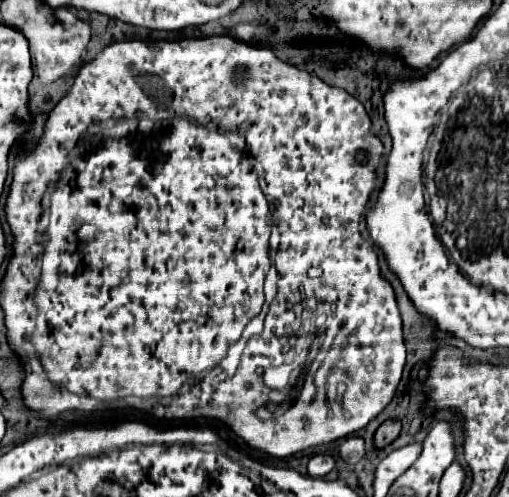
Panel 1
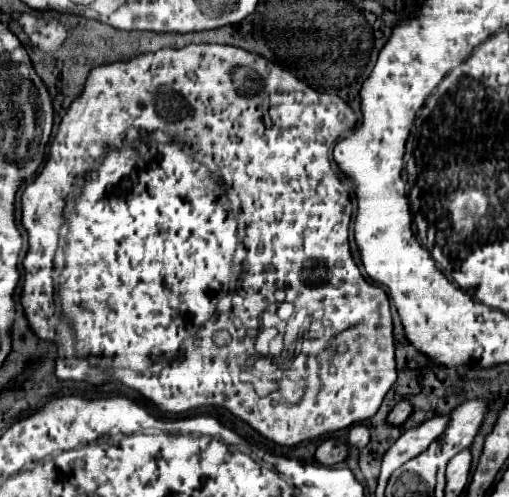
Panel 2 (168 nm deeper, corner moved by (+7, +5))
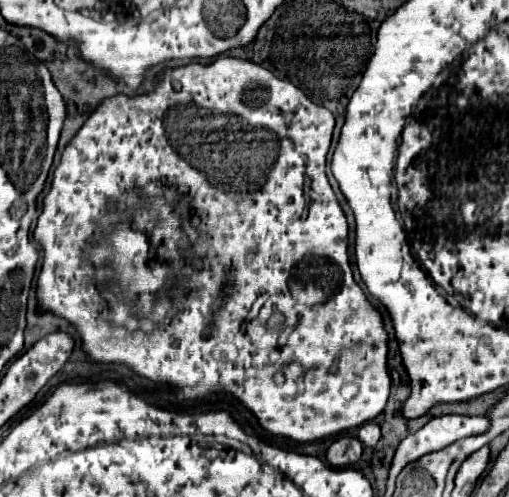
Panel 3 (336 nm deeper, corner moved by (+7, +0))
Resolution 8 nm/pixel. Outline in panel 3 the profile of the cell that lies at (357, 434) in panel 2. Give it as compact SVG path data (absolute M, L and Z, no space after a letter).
M366 422L358 430L358 438L362 440L364 446L376 446L380 440L380 426L374 422Z

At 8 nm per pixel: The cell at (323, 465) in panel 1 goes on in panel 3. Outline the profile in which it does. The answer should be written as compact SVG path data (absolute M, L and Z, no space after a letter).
M342 436L340 440L336 440L328 452L326 452L326 458L332 466L336 468L348 468L352 464L356 464L362 456L362 442L358 438L352 438L352 436Z

